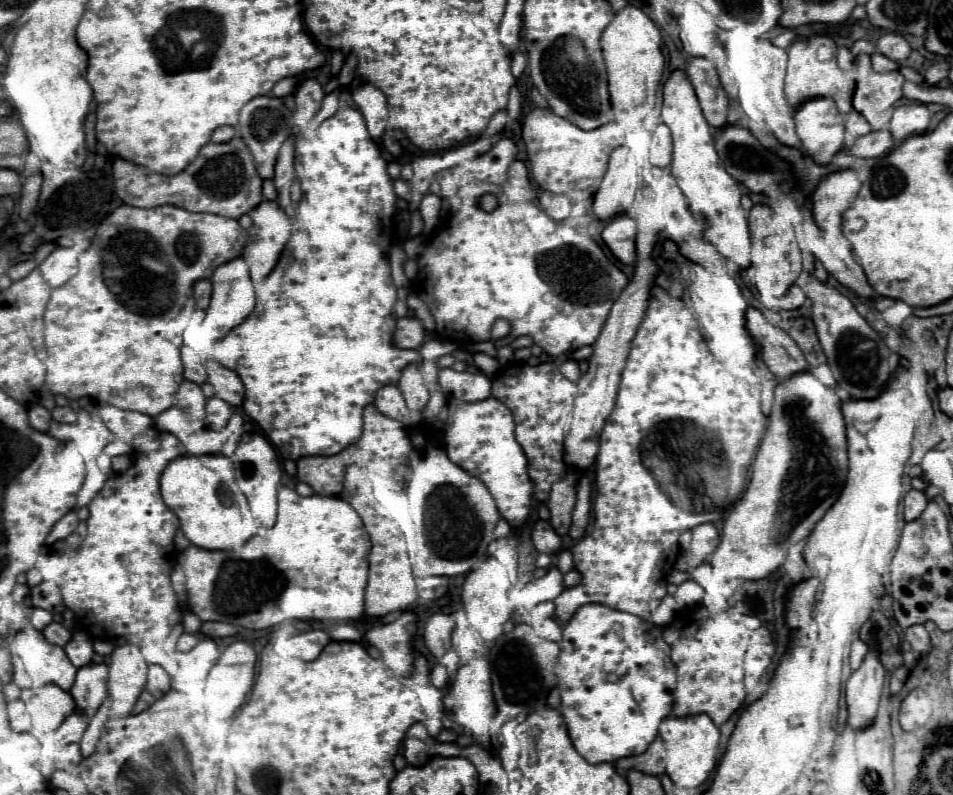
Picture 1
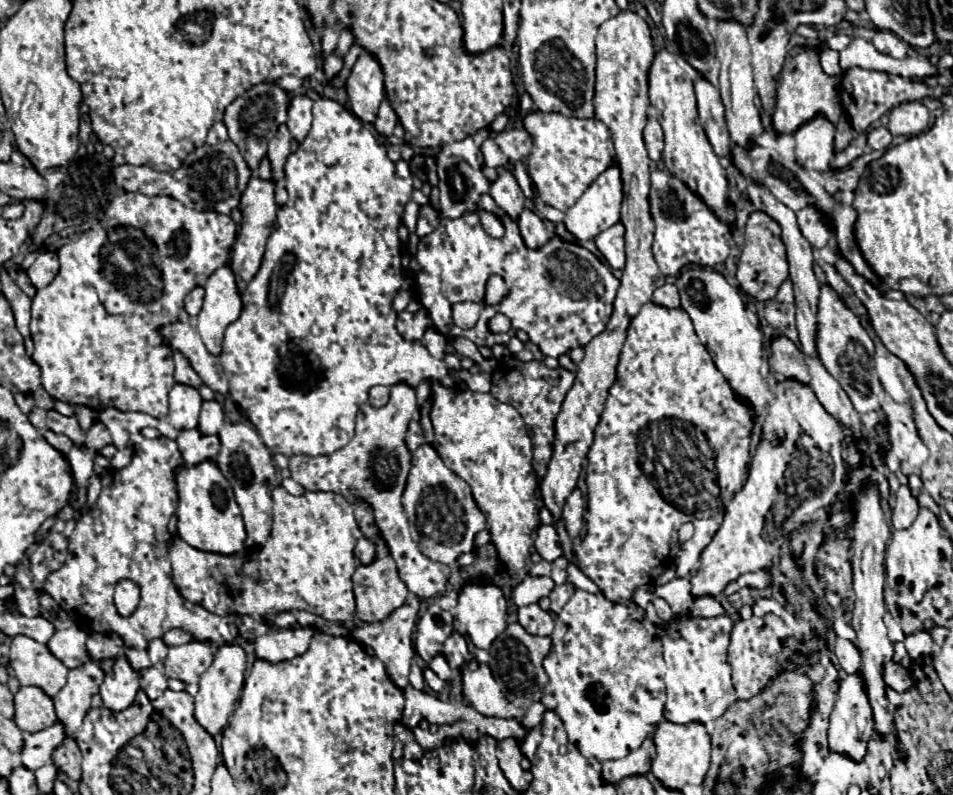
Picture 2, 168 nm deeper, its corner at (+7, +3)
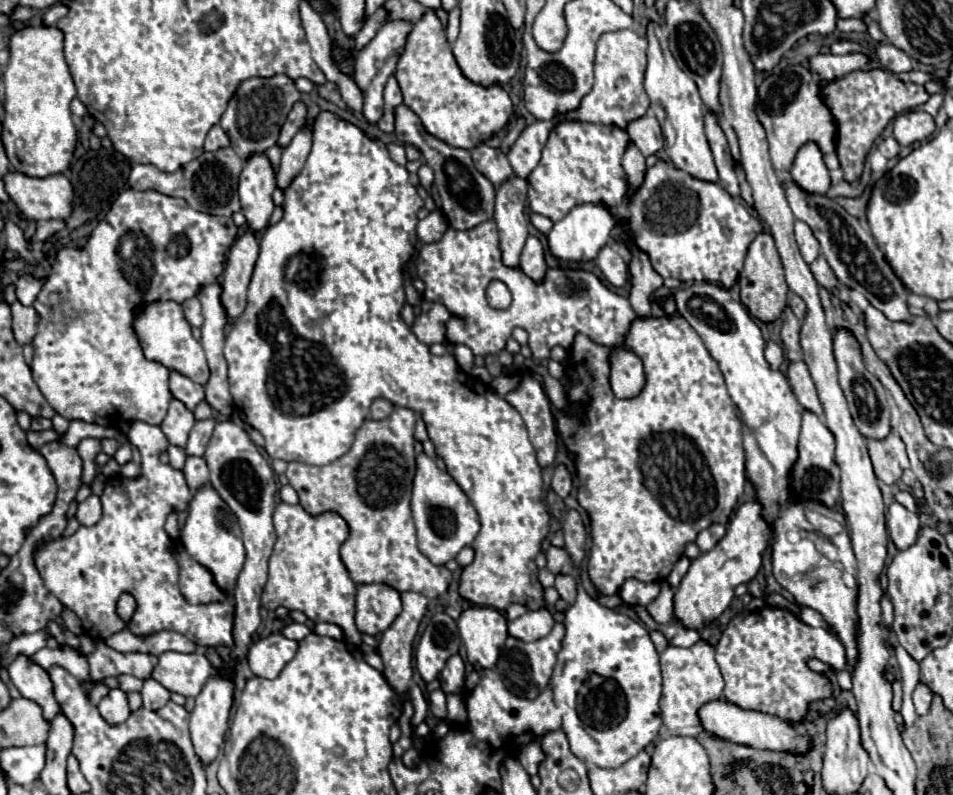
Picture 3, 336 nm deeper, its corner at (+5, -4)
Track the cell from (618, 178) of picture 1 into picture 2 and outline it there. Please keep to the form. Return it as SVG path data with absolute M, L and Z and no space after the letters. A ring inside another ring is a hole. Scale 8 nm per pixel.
M613 164L607 170L603 170L589 186L587 190L579 196L579 200L567 210L565 214L565 226L567 230L577 236L579 240L591 240L595 238L599 232L607 230L609 226L619 222L619 208L623 204L623 180L621 180L621 172L619 168Z

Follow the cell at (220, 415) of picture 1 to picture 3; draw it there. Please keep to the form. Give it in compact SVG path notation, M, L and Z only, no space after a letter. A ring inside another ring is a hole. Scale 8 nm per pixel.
M207 419L207 421L197 421L191 435L189 435L189 441L185 445L185 455L193 455L193 457L201 457L205 453L205 447L209 443L209 435L213 433L213 425L215 421L213 419Z

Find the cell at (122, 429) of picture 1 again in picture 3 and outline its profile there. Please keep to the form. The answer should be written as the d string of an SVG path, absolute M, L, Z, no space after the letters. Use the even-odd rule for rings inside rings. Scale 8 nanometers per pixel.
M121 439L121 447L117 449L117 453L115 453L113 459L115 459L119 465L125 465L125 463L131 461L131 445L129 445L129 441Z

